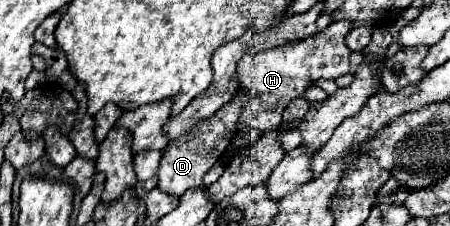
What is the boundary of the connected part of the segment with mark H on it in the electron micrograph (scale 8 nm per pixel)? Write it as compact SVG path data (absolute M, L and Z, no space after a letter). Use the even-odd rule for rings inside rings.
M334 21L322 33L316 33L304 41L290 43L284 47L260 51L260 53L246 53L236 67L236 83L238 87L248 89L248 103L242 111L238 121L238 131L254 127L262 133L274 131L282 123L282 111L288 103L306 93L306 89L316 83L318 79L338 79L340 75L348 73L350 67L350 49L344 45L344 35L352 29L348 21Z

